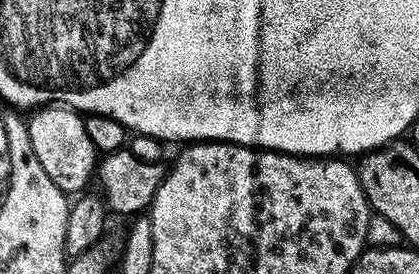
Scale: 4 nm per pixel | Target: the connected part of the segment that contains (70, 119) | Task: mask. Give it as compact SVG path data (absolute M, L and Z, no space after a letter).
M45 105L30 114L27 128L37 158L53 183L68 195L84 192L97 169L97 152L85 130L82 114L62 105Z

